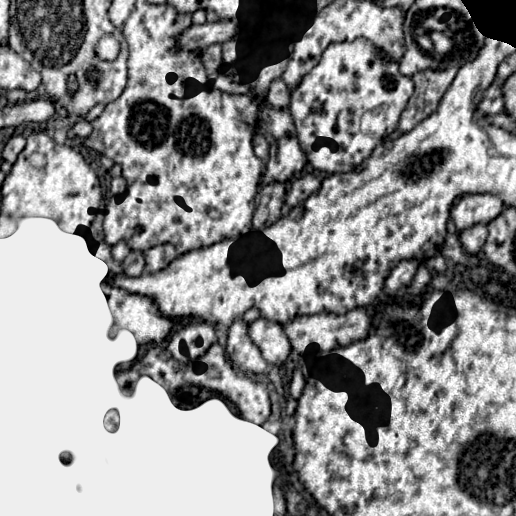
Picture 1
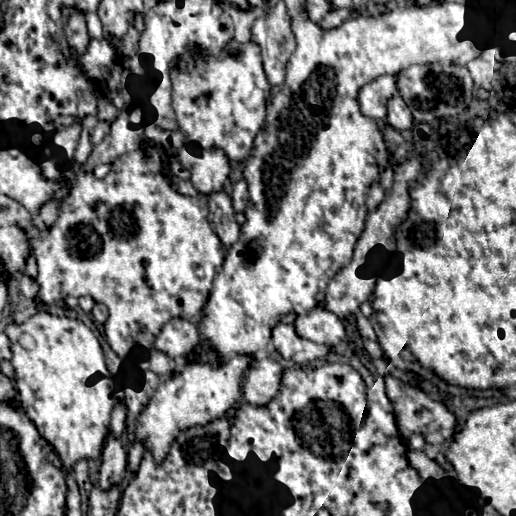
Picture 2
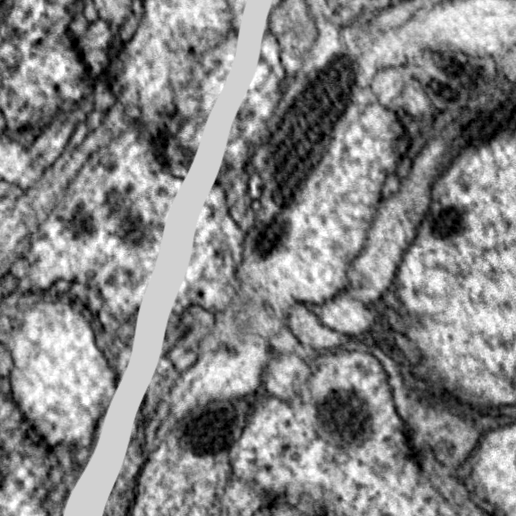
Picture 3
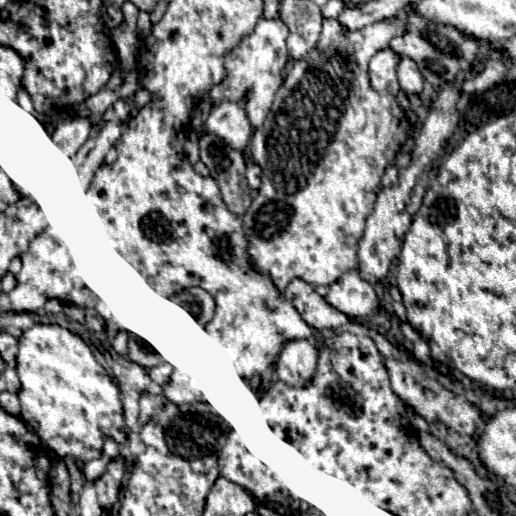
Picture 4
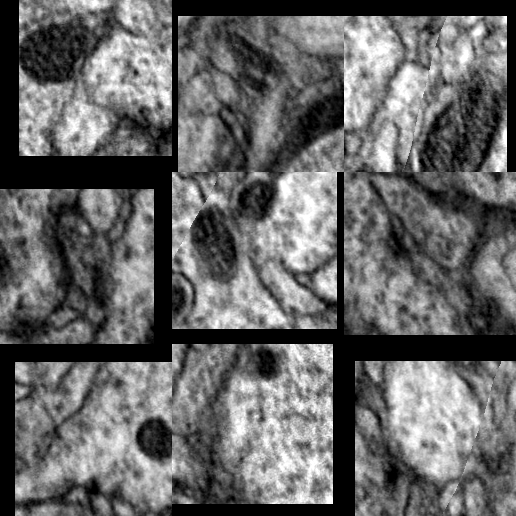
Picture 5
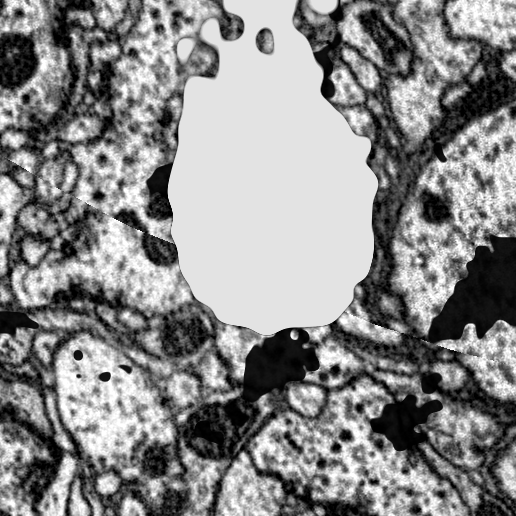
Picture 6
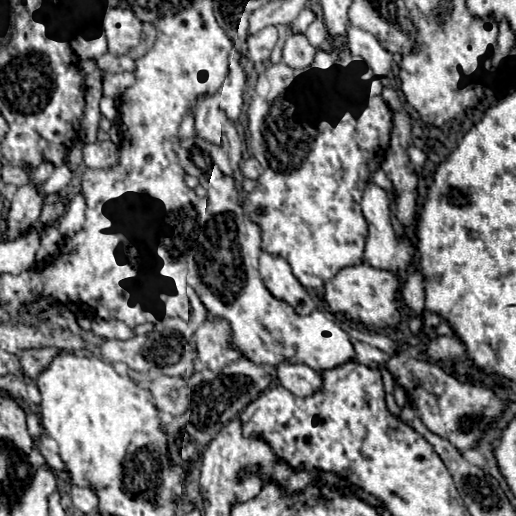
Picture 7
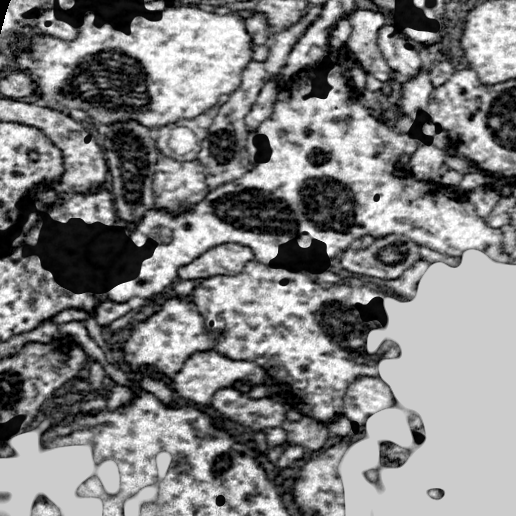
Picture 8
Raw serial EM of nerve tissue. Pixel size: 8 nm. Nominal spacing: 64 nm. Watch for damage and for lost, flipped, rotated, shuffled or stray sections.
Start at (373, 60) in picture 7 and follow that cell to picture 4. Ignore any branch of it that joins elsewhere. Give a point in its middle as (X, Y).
(413, 83)

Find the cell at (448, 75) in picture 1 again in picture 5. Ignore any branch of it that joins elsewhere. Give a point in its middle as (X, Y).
(457, 48)

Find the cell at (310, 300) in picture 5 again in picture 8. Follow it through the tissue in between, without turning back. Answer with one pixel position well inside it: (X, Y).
(224, 259)

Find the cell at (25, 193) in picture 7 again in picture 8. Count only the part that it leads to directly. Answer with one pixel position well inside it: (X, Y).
(403, 62)

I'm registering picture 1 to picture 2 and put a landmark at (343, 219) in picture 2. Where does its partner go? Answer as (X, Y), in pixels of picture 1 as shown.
(362, 276)

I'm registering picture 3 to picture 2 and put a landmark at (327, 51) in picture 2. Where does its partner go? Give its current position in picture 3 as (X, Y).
(347, 40)

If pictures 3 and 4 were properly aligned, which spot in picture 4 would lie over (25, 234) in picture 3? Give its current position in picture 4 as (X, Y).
(17, 252)

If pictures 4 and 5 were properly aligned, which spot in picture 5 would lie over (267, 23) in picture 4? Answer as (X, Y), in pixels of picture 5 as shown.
(409, 66)

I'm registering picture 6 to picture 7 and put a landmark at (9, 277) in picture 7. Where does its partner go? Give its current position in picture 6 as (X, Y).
(28, 266)

